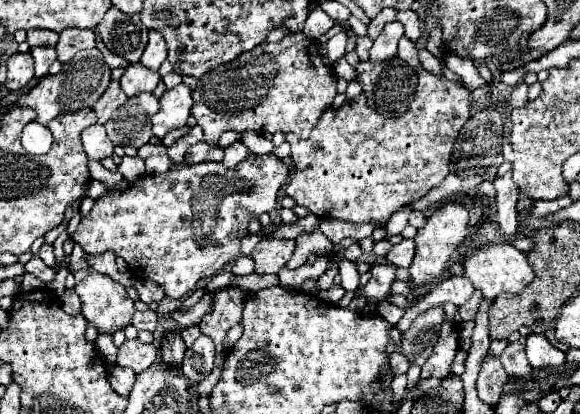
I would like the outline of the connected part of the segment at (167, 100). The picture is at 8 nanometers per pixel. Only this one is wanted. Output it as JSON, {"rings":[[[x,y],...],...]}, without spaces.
{"rings":[[[178,84],[176,88],[166,90],[160,98],[160,108],[152,118],[154,136],[164,138],[166,132],[186,126],[190,108],[192,108],[192,96],[186,84]]]}

